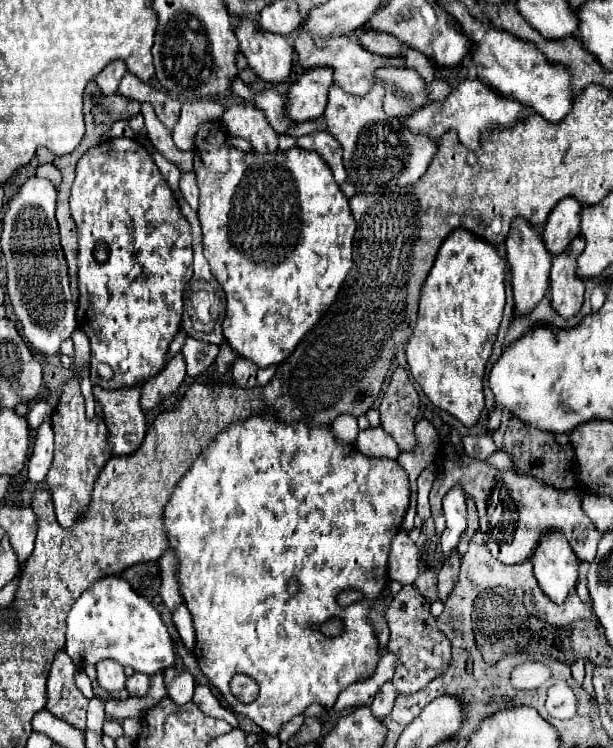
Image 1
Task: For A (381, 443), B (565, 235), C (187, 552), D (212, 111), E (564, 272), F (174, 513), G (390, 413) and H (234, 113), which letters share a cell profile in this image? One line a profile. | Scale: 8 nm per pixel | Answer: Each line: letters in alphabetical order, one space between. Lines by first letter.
A
B
C F
D
E
G
H

